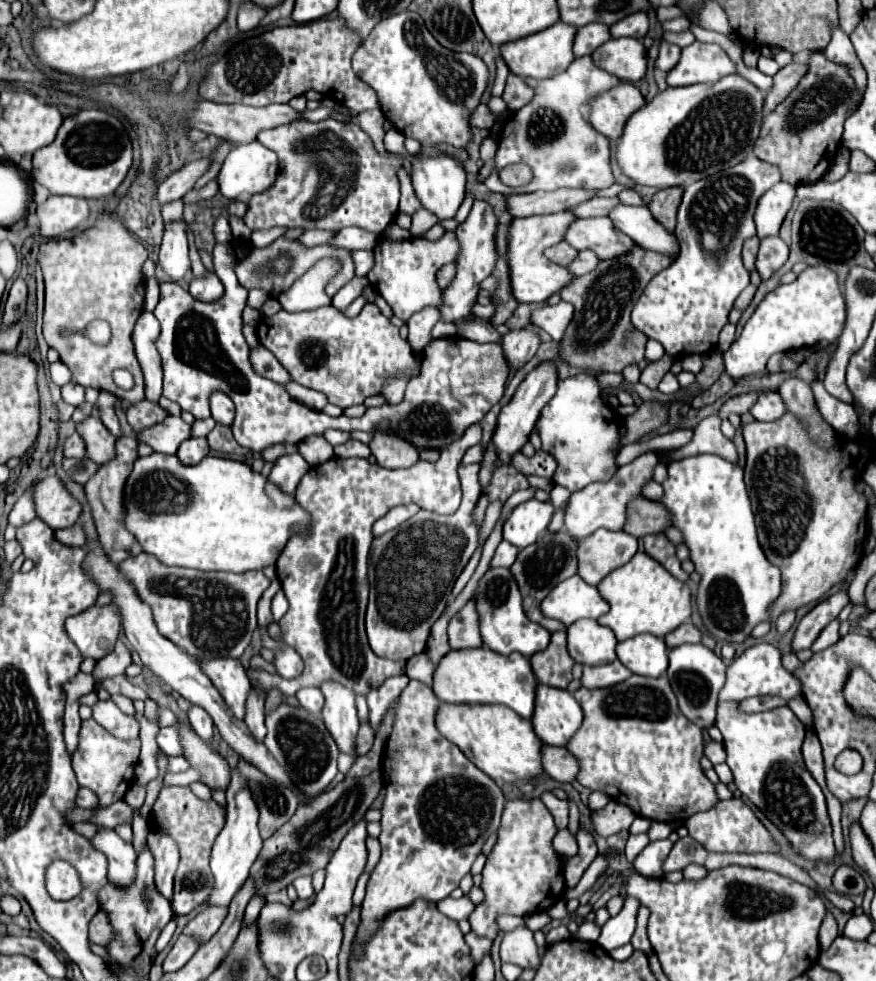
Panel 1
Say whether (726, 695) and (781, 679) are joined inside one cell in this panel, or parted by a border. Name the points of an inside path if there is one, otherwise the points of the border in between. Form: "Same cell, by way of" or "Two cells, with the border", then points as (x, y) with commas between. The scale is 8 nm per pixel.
Same cell, by way of (740, 669), (772, 674), (778, 682)

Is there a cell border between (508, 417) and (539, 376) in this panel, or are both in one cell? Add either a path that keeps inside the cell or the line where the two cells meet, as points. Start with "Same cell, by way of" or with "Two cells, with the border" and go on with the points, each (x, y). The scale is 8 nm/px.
Same cell, by way of (512, 417)

